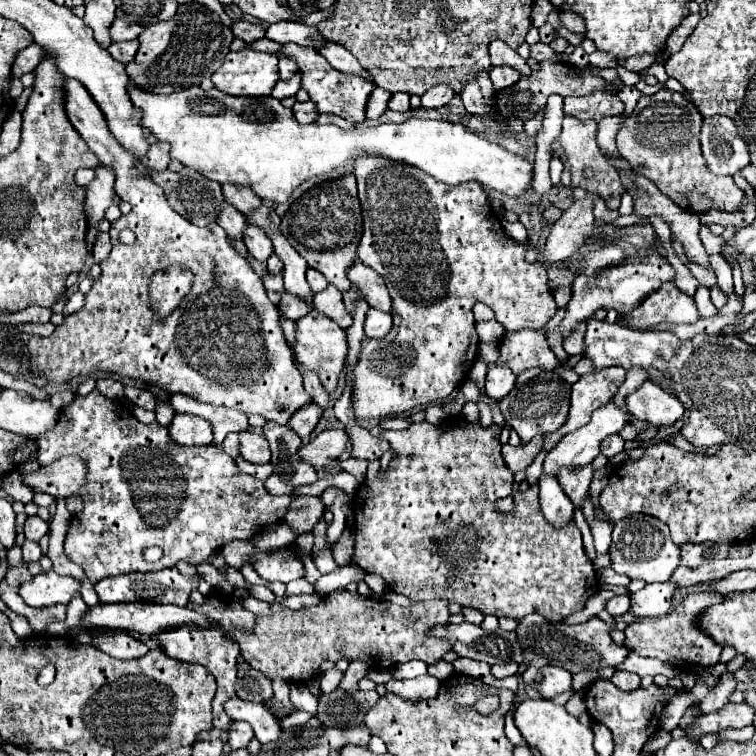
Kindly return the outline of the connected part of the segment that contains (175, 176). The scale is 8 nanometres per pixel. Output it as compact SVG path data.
M139 163L139 171L143 175L149 175L153 177L153 181L165 191L165 197L169 201L169 205L181 215L185 217L187 221L199 225L199 227L205 227L209 223L213 223L217 219L217 213L219 209L223 207L223 193L221 193L221 185L211 181L211 179L205 179L201 173L197 173L195 169L187 169L183 167L179 173L173 173L169 169L161 171L161 173L151 173L147 171L141 163Z

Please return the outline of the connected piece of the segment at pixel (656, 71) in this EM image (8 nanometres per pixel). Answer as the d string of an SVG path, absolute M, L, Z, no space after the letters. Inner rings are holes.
M657 62L654 63L648 69L641 71L641 73L639 73L639 75L653 75L656 78L658 78L658 82L662 83L662 84L664 84L668 79L668 75L665 71L665 67Z

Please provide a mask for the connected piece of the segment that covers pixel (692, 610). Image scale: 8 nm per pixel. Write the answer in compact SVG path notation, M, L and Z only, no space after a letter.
M691 593L671 615L661 617L661 619L643 619L635 621L625 629L625 647L631 651L643 655L643 657L653 657L661 659L665 663L675 665L677 669L689 669L689 667L711 667L719 663L719 655L723 651L721 645L717 645L711 637L707 637L699 627L697 627L697 617L707 605L723 601L723 595L719 593Z

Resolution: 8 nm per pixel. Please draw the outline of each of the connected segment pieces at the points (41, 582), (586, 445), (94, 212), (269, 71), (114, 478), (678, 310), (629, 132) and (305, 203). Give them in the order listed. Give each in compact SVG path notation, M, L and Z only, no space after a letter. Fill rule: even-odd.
M43 571L31 581L19 587L19 595L31 607L49 607L55 603L67 605L77 593L81 583L73 577L57 575L55 571Z
M611 401L609 405L597 409L591 417L591 421L585 425L585 427L579 427L577 431L573 433L567 433L549 453L547 453L547 459L543 463L543 475L551 475L551 477L557 477L561 467L567 467L567 469L579 469L579 467L585 467L589 465L597 455L599 455L599 445L605 437L613 435L613 433L619 433L625 425L625 413L617 409L617 405Z
M99 165L95 167L97 171L97 177L93 183L87 185L87 199L85 199L85 213L87 213L87 237L85 241L89 245L95 243L97 235L99 235L99 221L105 219L105 211L107 207L115 201L115 191L113 191L113 181L115 181L115 175L111 169Z
M251 47L229 51L221 69L211 75L217 89L229 95L271 95L279 81L277 57Z
M97 389L85 397L77 395L75 401L61 411L57 425L37 439L37 447L41 465L51 465L55 461L53 457L63 455L77 455L87 463L89 481L85 481L81 493L83 511L71 519L65 537L65 555L85 571L91 583L133 571L157 571L173 567L179 561L199 565L229 541L251 539L267 525L279 523L293 499L291 495L267 493L263 481L241 473L223 447L175 445L167 427L157 423L143 425L131 415L127 405L121 403L119 407L119 403L103 397ZM153 545L163 549L163 557L155 563L147 563L143 551Z
M665 283L623 319L633 327L647 329L657 323L695 323L699 315L693 297L679 291L675 283Z
M659 91L649 97L641 97L633 115L629 115L617 133L617 149L631 167L649 177L657 189L667 195L681 209L703 213L707 209L737 211L743 199L743 191L735 185L733 177L713 175L699 149L699 131L703 117L693 103L673 91Z
M347 173L339 179L323 181L305 191L299 199L291 203L289 211L281 219L281 233L287 237L287 241L291 241L291 247L301 257L305 257L309 267L323 273L327 281L333 283L339 291L347 291L351 287L347 279L347 267L357 257L361 229L363 221L353 173Z

